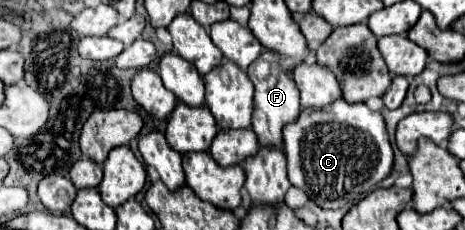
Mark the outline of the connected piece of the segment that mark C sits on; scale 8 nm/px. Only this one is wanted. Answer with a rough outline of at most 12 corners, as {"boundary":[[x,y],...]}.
{"boundary":[[366,103],[302,109],[290,183],[322,209],[362,199],[394,161]]}

